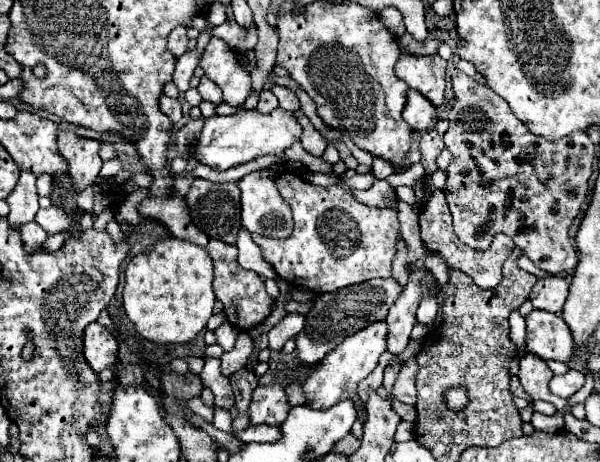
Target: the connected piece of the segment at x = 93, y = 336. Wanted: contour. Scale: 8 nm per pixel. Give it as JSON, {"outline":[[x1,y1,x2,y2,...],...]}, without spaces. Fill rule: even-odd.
{"outline":[[92,323,84,329,82,353,88,361,88,365,98,373,102,369,110,369,112,365,116,365,118,341,106,327]]}

